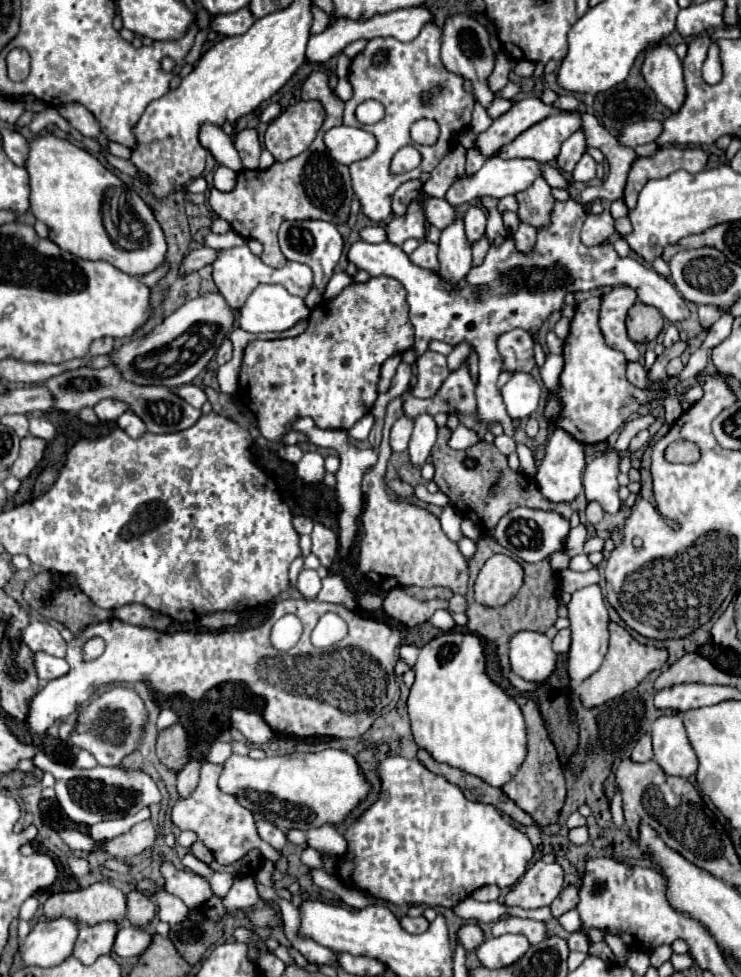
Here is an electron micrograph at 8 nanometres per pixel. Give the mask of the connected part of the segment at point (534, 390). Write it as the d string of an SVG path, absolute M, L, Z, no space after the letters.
M514 372L502 388L502 400L512 420L528 418L540 402L540 386L526 372Z

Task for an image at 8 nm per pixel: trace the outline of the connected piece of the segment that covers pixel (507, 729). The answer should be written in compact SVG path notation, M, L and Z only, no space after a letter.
M442 632L420 648L420 656L412 670L416 680L408 696L408 716L416 744L426 748L434 760L446 762L468 774L480 776L488 784L502 788L514 776L514 772L518 772L522 760L526 758L526 722L516 700L488 676L482 640L472 632Z

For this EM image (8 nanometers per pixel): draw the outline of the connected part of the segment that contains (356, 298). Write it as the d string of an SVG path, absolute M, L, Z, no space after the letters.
M376 276L362 284L350 284L336 298L322 300L312 308L308 328L296 338L254 340L244 350L240 370L240 400L258 420L258 430L264 438L280 442L288 426L300 418L310 416L320 428L350 430L356 420L368 414L378 396L380 366L394 354L404 354L414 346L414 326L408 320L406 290L390 276Z

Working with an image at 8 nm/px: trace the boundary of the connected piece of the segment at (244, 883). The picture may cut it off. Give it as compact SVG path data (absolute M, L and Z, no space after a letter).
M238 876L230 888L230 892L224 896L224 908L226 910L248 910L256 906L260 900L258 888L252 876Z

